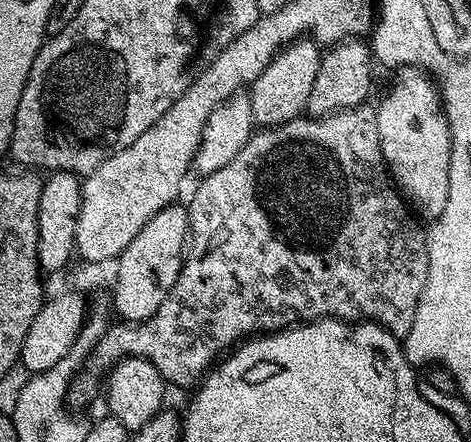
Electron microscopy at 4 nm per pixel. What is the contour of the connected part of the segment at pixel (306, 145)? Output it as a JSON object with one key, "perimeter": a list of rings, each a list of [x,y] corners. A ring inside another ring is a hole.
{"perimeter":[[[373,106],[349,107],[346,111],[337,111],[321,117],[299,117],[290,119],[286,123],[279,123],[276,127],[259,130],[251,134],[246,147],[232,162],[224,165],[224,169],[218,169],[216,173],[205,176],[201,182],[202,184],[195,189],[190,203],[188,202],[190,240],[182,261],[180,277],[176,277],[176,285],[172,285],[168,297],[164,297],[164,305],[160,305],[160,309],[156,309],[152,317],[139,323],[114,321],[107,326],[100,341],[96,341],[96,345],[86,356],[84,366],[70,383],[73,398],[78,398],[82,403],[92,402],[97,395],[99,398],[104,377],[108,376],[122,359],[148,361],[159,370],[171,388],[194,389],[235,345],[251,337],[284,331],[288,327],[296,327],[303,323],[313,323],[315,319],[340,319],[343,323],[352,324],[378,323],[384,329],[388,329],[388,333],[392,333],[399,341],[405,340],[406,334],[412,329],[412,321],[416,321],[418,302],[428,281],[430,264],[426,244],[428,235],[424,227],[422,231],[423,224],[416,218],[415,212],[408,206],[407,200],[400,194],[390,172],[386,170],[386,159],[380,149],[378,112]]]}

